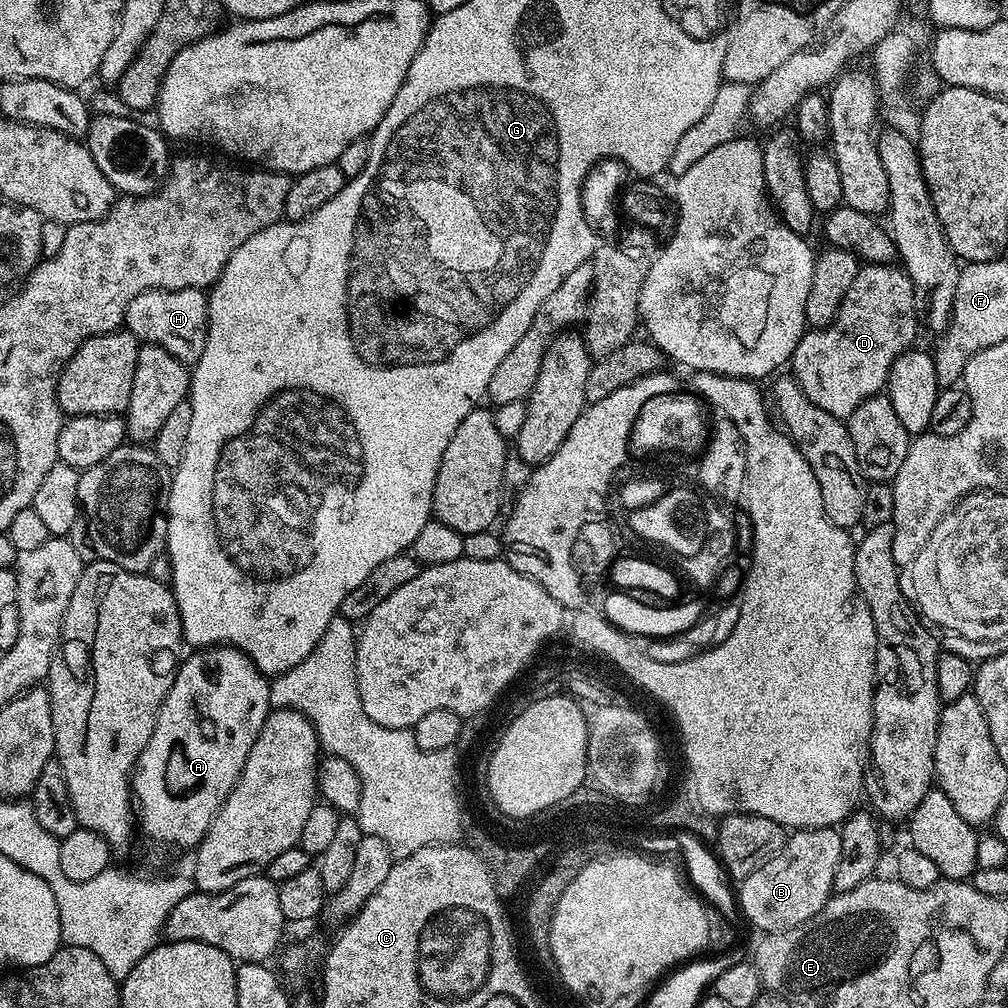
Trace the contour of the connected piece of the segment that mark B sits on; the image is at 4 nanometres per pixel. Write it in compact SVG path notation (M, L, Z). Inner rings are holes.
M801 828L793 831L782 850L778 850L767 862L759 864L749 876L739 881L738 903L743 919L748 919L760 934L802 926L802 922L814 918L814 914L818 914L834 895L834 874L838 870L838 858L842 858L842 838L836 828Z

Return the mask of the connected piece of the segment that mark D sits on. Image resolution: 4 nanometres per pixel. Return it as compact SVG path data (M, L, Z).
M865 263L854 278L854 286L844 295L834 322L825 328L805 331L790 361L790 375L798 382L802 394L826 414L846 418L862 402L877 395L887 385L890 366L903 352L913 347L918 317L914 306L914 290L907 272L895 263Z

